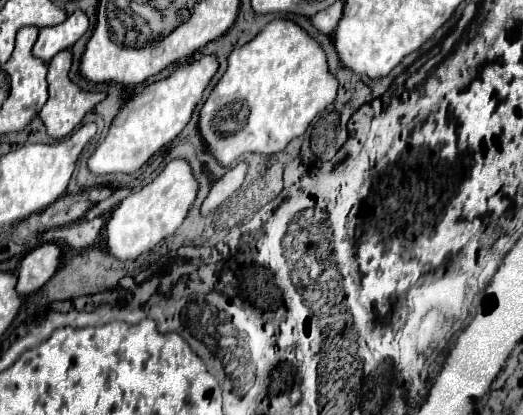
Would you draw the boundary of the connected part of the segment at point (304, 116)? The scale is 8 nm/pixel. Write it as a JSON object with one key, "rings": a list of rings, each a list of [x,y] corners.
{"rings":[[[273,20],[249,44],[231,52],[227,72],[223,74],[223,78],[217,82],[211,96],[203,104],[199,130],[207,148],[223,166],[233,164],[241,154],[247,152],[277,154],[293,138],[305,134],[309,122],[333,102],[335,94],[337,78],[333,78],[333,74],[329,72],[321,44],[313,40],[293,20]]]}

